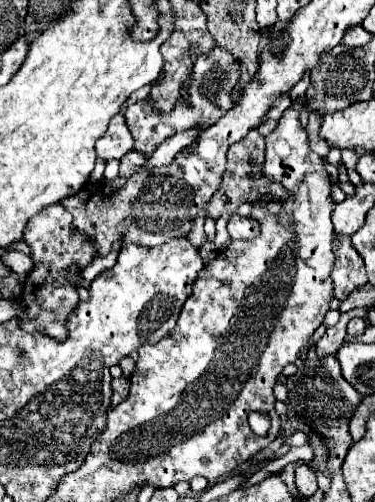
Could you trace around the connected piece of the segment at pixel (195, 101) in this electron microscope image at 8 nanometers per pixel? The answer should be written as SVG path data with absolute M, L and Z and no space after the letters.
M214 47L208 55L204 55L204 53L194 55L192 63L194 63L194 69L190 75L190 83L188 83L188 87L182 89L182 97L176 101L176 105L170 113L158 113L156 109L150 107L148 99L136 101L124 111L126 125L134 137L134 151L142 153L144 157L150 157L164 139L168 139L180 131L194 129L194 127L206 129L206 127L214 125L214 121L218 121L218 117L222 117L226 111L230 111L234 107L232 91L236 91L236 85L240 79L240 61L226 49Z

